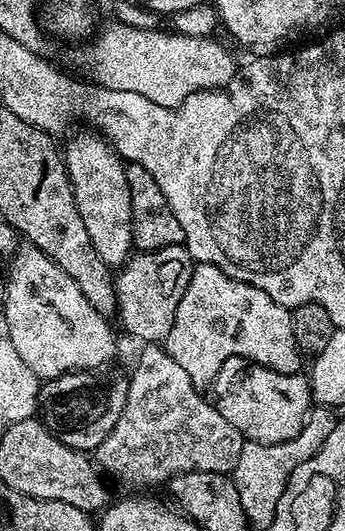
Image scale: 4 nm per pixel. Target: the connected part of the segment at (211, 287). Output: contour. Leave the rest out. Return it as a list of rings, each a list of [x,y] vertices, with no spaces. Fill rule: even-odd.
[[[205,262],[193,265],[192,279],[178,304],[174,328],[166,339],[168,355],[186,371],[198,388],[205,388],[220,374],[224,361],[234,354],[244,354],[252,342],[268,342],[266,365],[283,374],[301,369],[302,355],[296,347],[292,316],[287,306],[279,306],[266,292],[226,276],[216,266]]]

